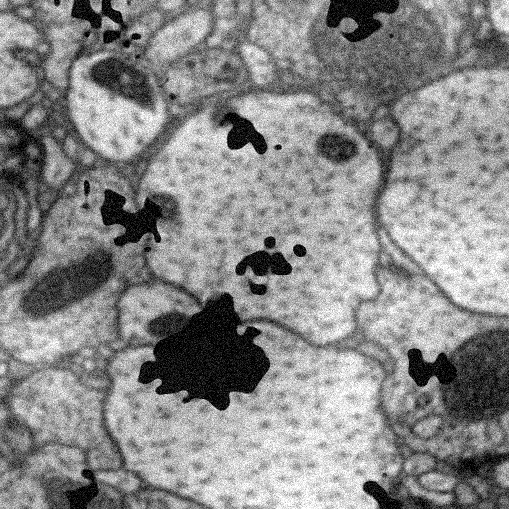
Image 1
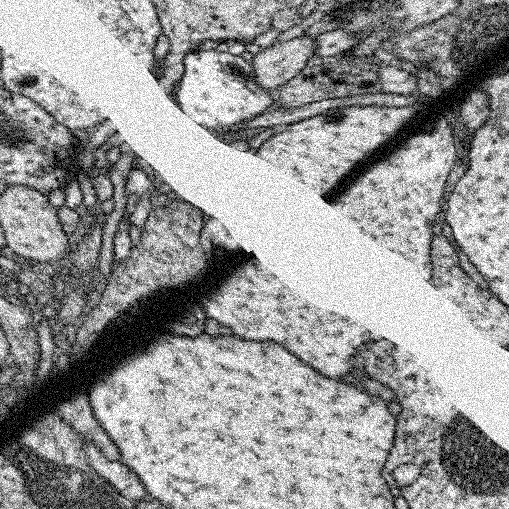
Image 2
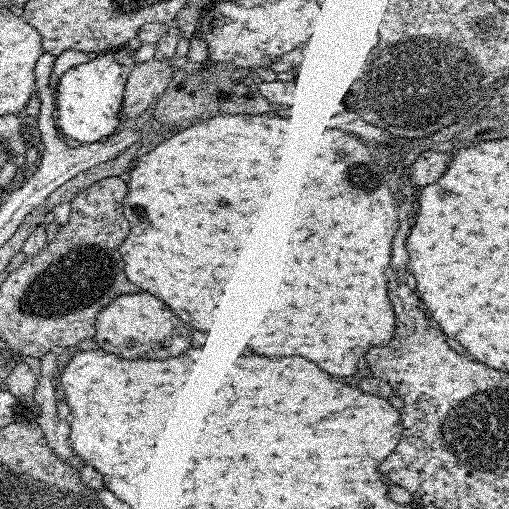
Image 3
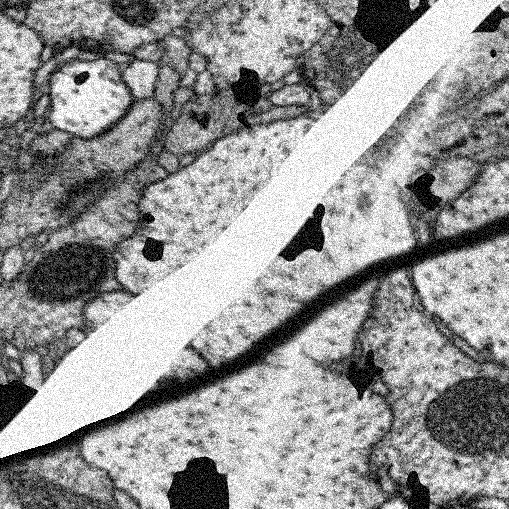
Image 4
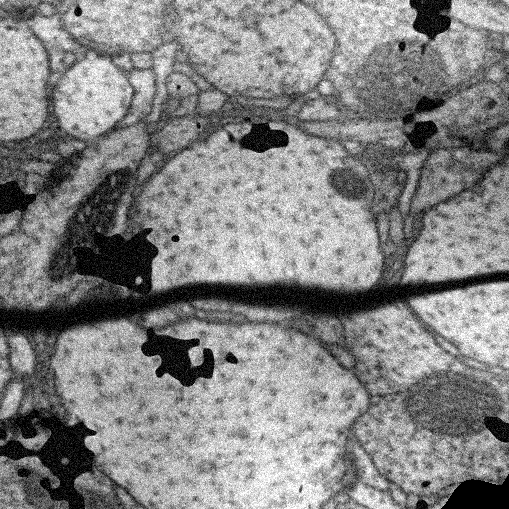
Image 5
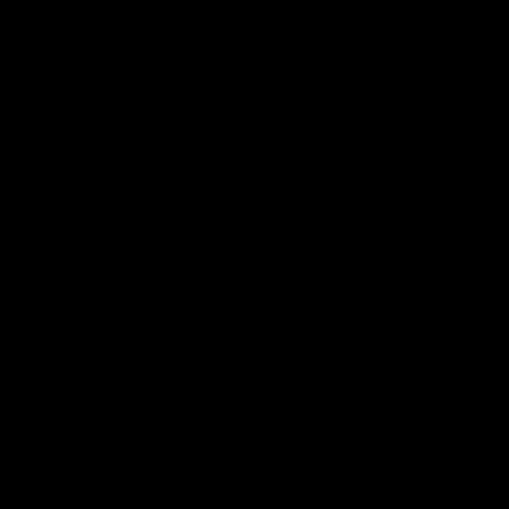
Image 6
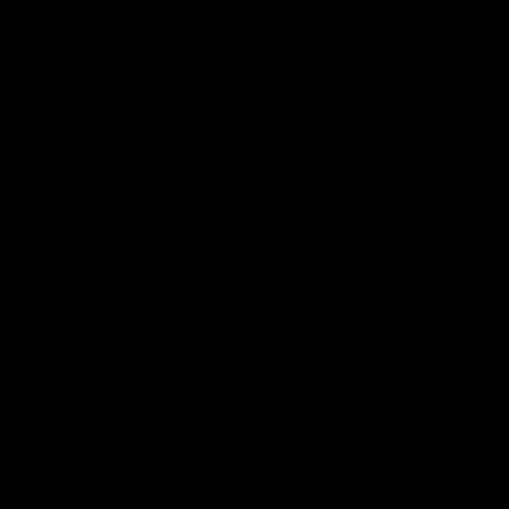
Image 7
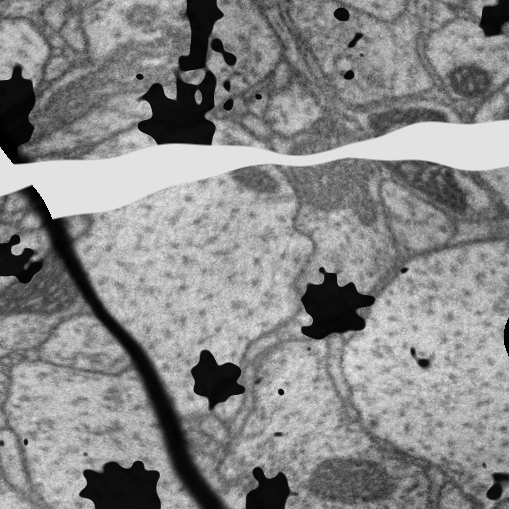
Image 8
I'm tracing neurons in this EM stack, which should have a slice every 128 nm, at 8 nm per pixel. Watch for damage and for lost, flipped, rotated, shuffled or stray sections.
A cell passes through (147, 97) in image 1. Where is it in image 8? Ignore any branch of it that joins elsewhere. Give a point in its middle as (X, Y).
(12, 51)

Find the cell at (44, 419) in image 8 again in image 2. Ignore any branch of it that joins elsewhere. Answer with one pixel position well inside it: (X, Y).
(256, 434)

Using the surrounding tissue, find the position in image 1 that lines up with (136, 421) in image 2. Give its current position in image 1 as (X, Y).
(139, 431)

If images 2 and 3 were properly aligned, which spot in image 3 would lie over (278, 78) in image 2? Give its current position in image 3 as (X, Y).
(160, 86)

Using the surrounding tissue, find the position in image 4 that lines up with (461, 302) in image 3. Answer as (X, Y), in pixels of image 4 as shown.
(461, 285)

